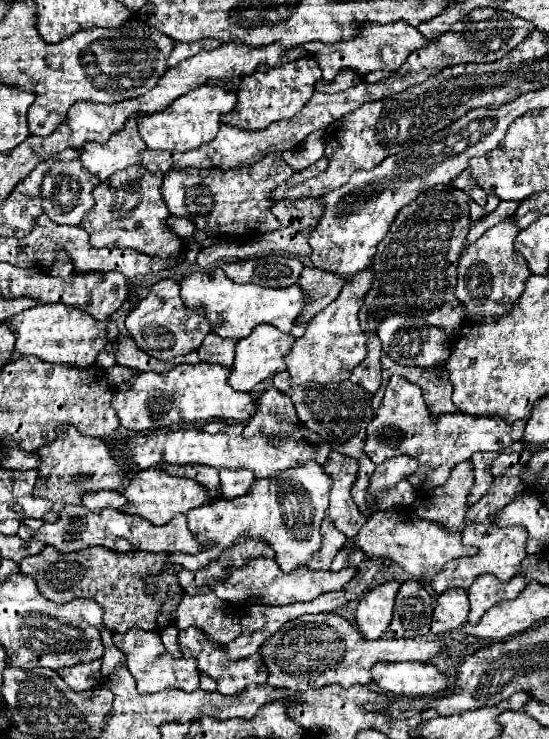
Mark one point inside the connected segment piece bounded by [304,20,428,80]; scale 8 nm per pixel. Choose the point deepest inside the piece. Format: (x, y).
(378, 46)

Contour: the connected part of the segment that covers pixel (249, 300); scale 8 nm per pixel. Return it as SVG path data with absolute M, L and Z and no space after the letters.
M222 268L198 270L186 274L184 280L180 282L180 296L188 308L202 306L212 324L212 332L218 332L218 336L222 338L226 336L244 338L258 324L272 324L288 334L294 326L294 320L302 314L302 308L306 306L306 292L298 282L288 288L262 288L256 284L236 284L224 274Z

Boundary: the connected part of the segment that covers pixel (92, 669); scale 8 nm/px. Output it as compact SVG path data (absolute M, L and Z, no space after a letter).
M100 660L88 664L74 664L68 668L60 668L58 674L72 690L88 690L100 682Z

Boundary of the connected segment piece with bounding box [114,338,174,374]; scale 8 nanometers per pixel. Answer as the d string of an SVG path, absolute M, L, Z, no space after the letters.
M132 338L118 340L118 344L114 348L114 354L116 354L116 364L128 366L128 368L134 368L134 370L142 370L142 372L152 370L152 372L164 374L164 372L174 368L172 362L160 362L160 360L148 356L144 350L140 350L136 346L136 342Z

